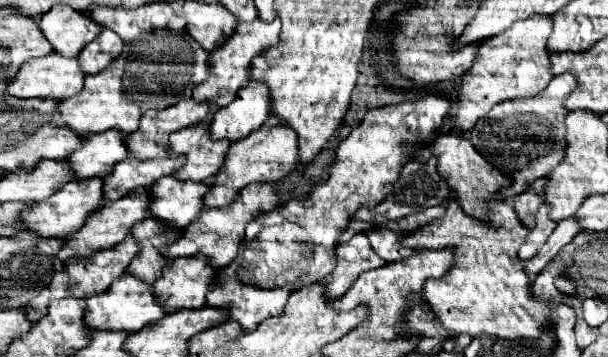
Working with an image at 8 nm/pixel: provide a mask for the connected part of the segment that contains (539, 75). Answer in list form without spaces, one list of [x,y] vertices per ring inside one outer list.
[[[531,16],[527,20],[515,22],[515,26],[503,30],[501,34],[479,42],[473,66],[459,78],[457,84],[457,104],[451,110],[455,130],[469,132],[479,118],[483,118],[495,104],[503,100],[535,96],[545,90],[547,82],[553,78],[549,68],[549,54],[545,50],[549,34],[551,16]]]

